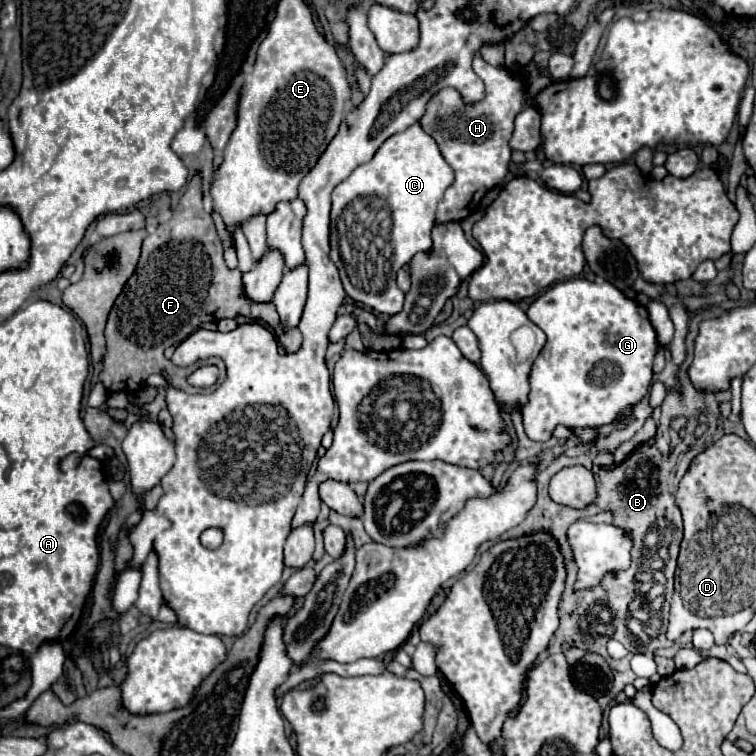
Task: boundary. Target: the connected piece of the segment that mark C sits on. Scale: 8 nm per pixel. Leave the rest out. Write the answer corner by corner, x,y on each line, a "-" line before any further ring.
414,122
408,130
390,136
370,162
358,166
336,186
330,216
330,258
338,266
350,298
378,314
394,316
402,310
404,292
396,286
396,272
416,252
430,250
436,204
448,184
452,184
452,168
444,162
436,140
422,130
420,122

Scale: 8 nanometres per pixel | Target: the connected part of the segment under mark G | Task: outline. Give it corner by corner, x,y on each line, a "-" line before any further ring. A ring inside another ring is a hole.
572,278
550,286
538,296
526,316
546,334
546,344
532,364
528,382
528,402
522,406
522,422
530,440
546,442
558,424
572,428
580,426
606,426
622,416
628,406
640,404
652,382
652,362
658,350
656,330
650,324
648,310
638,300
624,296
610,282
588,282

